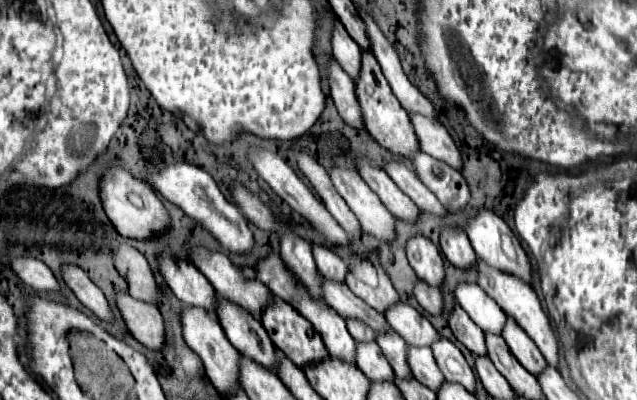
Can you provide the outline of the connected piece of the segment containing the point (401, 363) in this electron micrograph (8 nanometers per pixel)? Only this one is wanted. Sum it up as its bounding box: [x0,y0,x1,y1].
[377,330,411,378]

